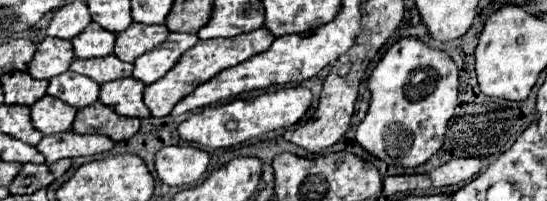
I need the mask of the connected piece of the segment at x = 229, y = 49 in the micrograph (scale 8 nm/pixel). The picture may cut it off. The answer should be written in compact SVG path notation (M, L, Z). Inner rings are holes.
M258 28L254 32L246 32L246 34L240 34L240 36L234 36L234 38L214 38L214 40L208 40L208 42L200 40L194 48L190 48L188 52L182 54L182 60L176 62L168 74L164 74L154 84L146 86L144 104L148 106L150 116L156 116L156 118L168 116L170 110L178 104L178 100L188 96L196 86L214 78L218 72L232 68L232 66L252 58L254 54L268 50L272 42L274 42L274 36L266 28Z

